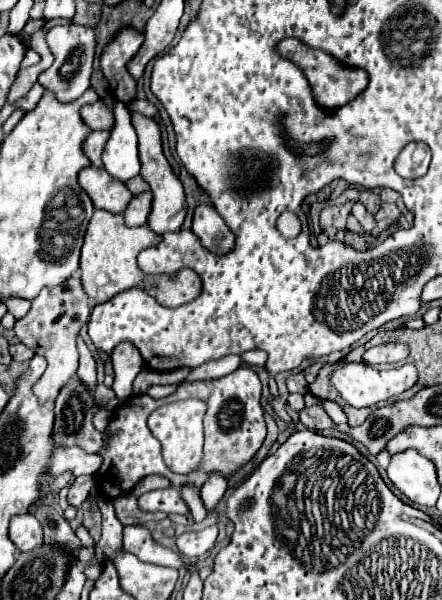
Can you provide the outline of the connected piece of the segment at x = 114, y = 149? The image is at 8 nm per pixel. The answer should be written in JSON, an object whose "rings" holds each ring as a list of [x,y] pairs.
{"rings":[[[123,102],[115,104],[115,126],[103,150],[103,166],[117,180],[129,180],[139,174],[137,134],[131,124],[131,112]]]}

